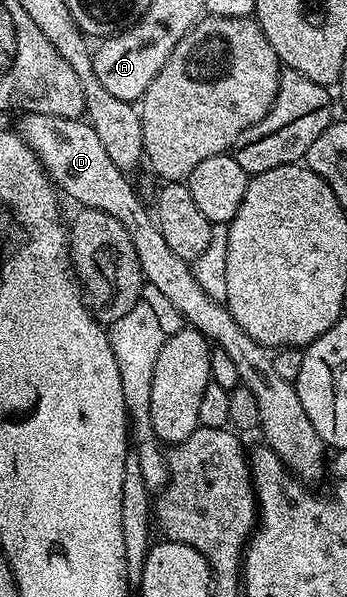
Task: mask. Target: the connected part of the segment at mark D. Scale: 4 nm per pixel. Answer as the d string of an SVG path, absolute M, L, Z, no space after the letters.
M26 113L19 119L22 120L16 124L18 134L32 149L32 153L36 153L36 157L42 162L42 167L46 174L50 176L50 181L55 188L65 198L67 195L68 198L75 199L78 205L83 208L103 210L104 213L108 213L108 215L116 217L116 220L122 222L132 239L132 244L135 246L143 280L149 286L160 289L160 293L164 293L164 297L168 297L172 309L179 311L183 320L189 326L205 335L217 350L228 353L228 358L236 364L239 384L246 387L248 393L252 393L252 397L256 397L256 405L260 408L258 426L260 435L266 438L263 439L265 446L274 450L276 457L280 457L280 461L285 467L299 479L309 481L309 479L318 479L321 475L323 478L328 467L328 455L326 459L328 448L316 433L316 429L312 429L312 421L308 421L308 413L304 413L304 405L300 405L300 397L298 391L294 388L294 384L284 381L284 377L279 377L276 374L276 369L272 369L271 352L252 337L248 337L248 333L244 333L244 329L240 329L240 325L236 325L229 309L225 305L217 303L215 299L210 299L208 293L204 293L204 289L200 289L200 281L196 281L193 266L187 260L176 257L176 253L172 253L172 249L168 249L168 241L164 241L164 233L160 233L158 220L154 218L151 208L147 204L145 207L138 200L133 185L126 180L129 179L127 172L118 169L115 162L108 157L108 152L104 149L103 142L99 140L99 135L93 129L91 123L82 119L48 117L44 113Z

